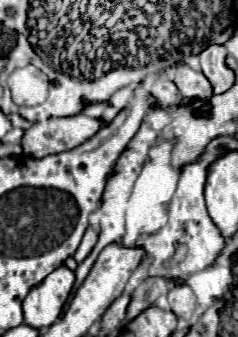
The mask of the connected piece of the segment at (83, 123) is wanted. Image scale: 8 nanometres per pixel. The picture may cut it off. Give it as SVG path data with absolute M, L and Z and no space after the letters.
M83 113L75 117L39 121L25 131L21 141L23 153L35 159L63 153L91 139L101 127L105 127L103 119L91 119Z

